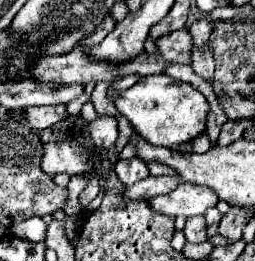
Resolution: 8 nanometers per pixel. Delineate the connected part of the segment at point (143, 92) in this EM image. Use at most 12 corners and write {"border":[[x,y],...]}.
{"border":[[169,75],[109,95],[151,145],[205,131],[205,97]]}

